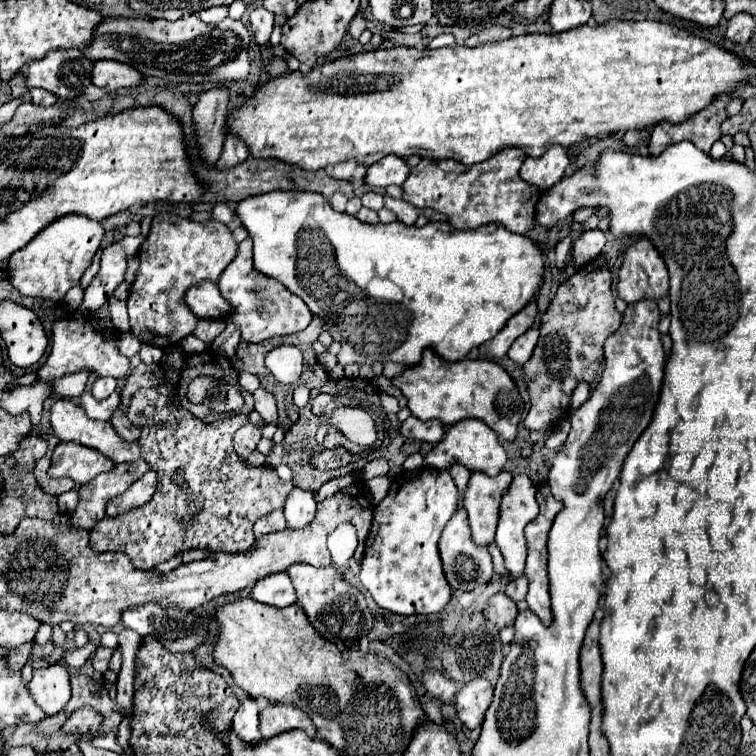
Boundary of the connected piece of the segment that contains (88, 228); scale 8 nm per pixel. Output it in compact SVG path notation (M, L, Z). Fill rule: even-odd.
M61 217L53 225L45 227L37 239L29 241L25 249L19 249L9 259L9 275L11 283L29 297L43 297L43 299L63 299L65 293L75 287L85 273L85 269L91 265L93 255L97 253L101 239L103 239L103 227L97 221L89 221L87 217Z

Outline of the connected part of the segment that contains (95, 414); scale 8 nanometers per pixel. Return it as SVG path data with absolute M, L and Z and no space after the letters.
M85 391L81 395L81 405L85 409L85 413L91 417L91 419L101 419L101 421L109 421L113 411L117 409L119 405L119 393L113 393L109 395L107 399L103 401L97 401L89 391Z

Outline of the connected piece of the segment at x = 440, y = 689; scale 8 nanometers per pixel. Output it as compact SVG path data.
M425 671L423 685L433 697L441 699L443 703L451 703L457 693L457 685L451 679L443 677L439 671Z

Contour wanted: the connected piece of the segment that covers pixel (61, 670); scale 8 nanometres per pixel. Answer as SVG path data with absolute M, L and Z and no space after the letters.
M49 665L33 671L29 691L47 717L57 715L71 697L67 669L63 665Z

